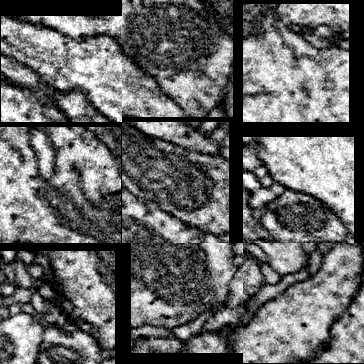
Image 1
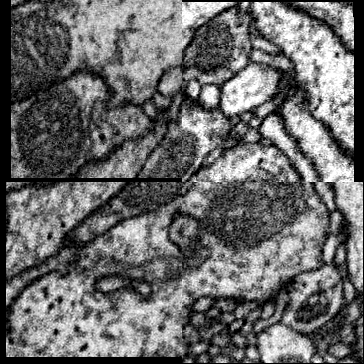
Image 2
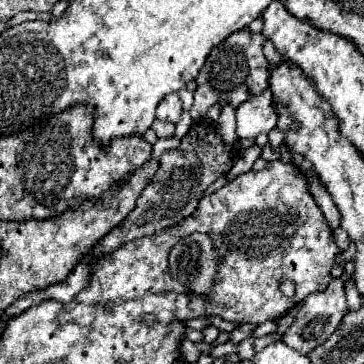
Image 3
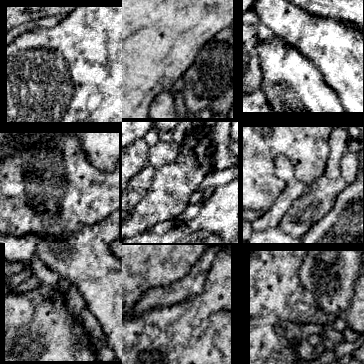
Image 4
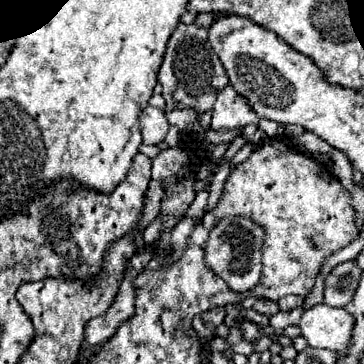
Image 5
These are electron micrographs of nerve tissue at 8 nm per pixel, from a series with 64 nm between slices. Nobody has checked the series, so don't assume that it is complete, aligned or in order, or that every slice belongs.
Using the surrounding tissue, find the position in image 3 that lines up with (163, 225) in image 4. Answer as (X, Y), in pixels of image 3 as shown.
(168, 225)

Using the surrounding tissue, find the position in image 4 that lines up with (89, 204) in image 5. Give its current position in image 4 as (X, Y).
(84, 183)

